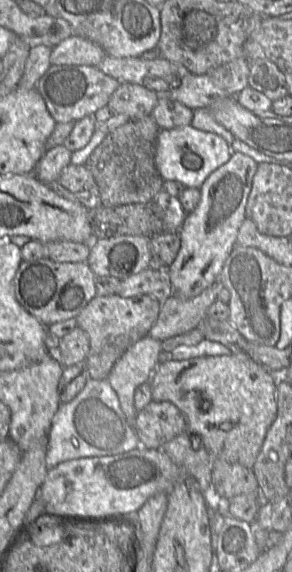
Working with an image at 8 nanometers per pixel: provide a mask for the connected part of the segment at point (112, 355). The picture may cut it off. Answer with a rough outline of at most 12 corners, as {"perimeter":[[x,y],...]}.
{"perimeter":[[95,296],[76,316],[89,336],[85,360],[105,380],[148,335],[161,302]]}

